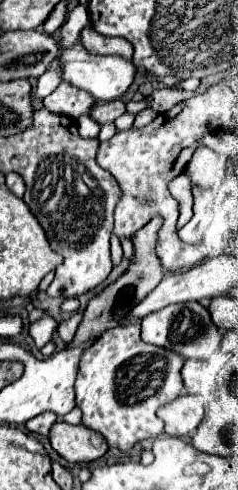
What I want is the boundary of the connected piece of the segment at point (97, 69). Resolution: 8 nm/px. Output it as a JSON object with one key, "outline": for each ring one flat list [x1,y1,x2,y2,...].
{"outline":[[82,41,74,43,70,49,64,49,50,65,48,65,48,71,54,71,54,69,60,69,62,73,62,81,66,83,72,83,74,87,78,89,84,89,88,91,98,103,104,103,104,101,112,101,112,99,118,99,132,83,134,79,134,73,136,73,136,67,132,61,126,61,118,55,92,55,84,45]]}

